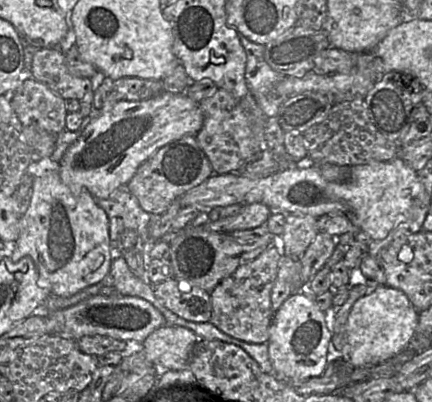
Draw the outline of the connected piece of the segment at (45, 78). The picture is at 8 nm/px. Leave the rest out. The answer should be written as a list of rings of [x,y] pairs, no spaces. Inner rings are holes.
[[[58,48],[37,50],[33,55],[31,75],[35,80],[48,86],[64,100],[71,98],[81,100],[88,92],[106,77],[98,72],[93,78],[84,78],[70,73],[66,53]]]

